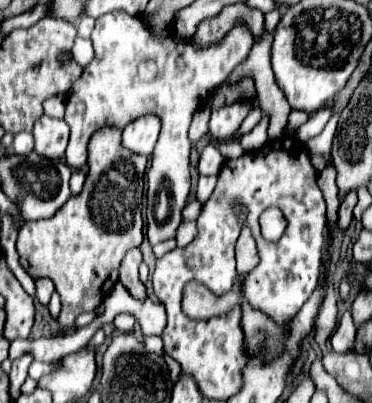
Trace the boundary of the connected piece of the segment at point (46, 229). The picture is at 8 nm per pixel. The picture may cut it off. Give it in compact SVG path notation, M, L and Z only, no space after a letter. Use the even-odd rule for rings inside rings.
M99 129L89 141L89 171L79 195L71 195L67 205L63 205L51 219L27 221L17 239L17 251L21 257L21 267L31 277L49 277L61 295L61 327L71 327L77 315L95 311L105 295L119 281L119 265L125 253L143 243L143 173L147 157L135 155L121 145L121 129Z

